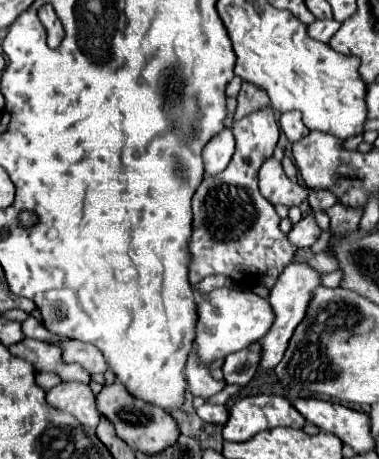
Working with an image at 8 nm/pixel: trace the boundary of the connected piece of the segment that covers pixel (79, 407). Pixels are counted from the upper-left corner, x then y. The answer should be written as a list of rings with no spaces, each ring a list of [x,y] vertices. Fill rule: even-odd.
[[[62,382],[46,394],[46,400],[50,402],[50,406],[66,410],[72,416],[76,416],[80,420],[80,424],[84,424],[84,426],[94,428],[100,420],[100,414],[96,408],[96,398],[88,384]]]

